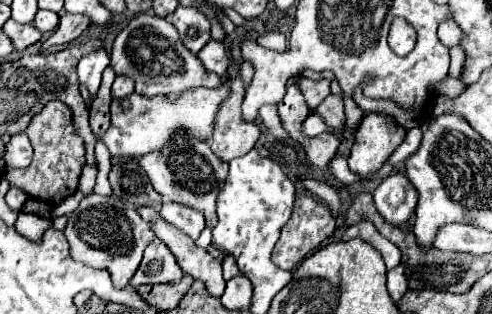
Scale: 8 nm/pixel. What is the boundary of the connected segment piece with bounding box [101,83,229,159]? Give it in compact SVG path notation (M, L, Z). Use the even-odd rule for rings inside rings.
M223 83L217 89L197 87L181 93L179 97L143 97L137 93L131 93L127 99L113 99L111 103L111 127L101 135L101 141L107 145L109 153L113 157L139 157L151 151L159 151L163 143L175 133L175 129L183 127L191 135L199 139L211 139L213 131L213 119L215 111L219 109L219 103L227 99L227 83Z

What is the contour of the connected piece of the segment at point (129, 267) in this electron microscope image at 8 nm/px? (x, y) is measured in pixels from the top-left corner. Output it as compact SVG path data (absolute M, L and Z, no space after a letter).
M87 195L69 215L65 237L71 243L71 257L93 269L107 269L115 289L125 289L135 275L145 247L155 239L147 221L139 217L133 205L117 197Z

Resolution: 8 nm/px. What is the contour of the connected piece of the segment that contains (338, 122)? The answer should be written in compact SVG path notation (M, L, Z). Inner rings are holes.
M329 95L317 109L319 115L323 115L325 123L331 127L343 127L345 125L345 113L343 113L343 97Z

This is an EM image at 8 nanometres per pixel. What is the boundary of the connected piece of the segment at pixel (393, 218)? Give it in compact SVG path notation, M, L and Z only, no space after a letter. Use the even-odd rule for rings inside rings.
M395 171L373 193L377 211L391 225L405 225L417 205L417 191L407 175Z

